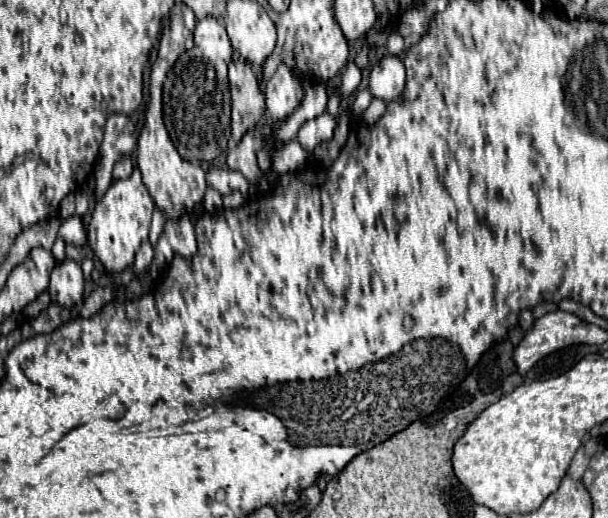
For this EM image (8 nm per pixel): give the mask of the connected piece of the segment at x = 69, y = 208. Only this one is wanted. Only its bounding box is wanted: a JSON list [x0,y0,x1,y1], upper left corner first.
[59,192,75,220]

